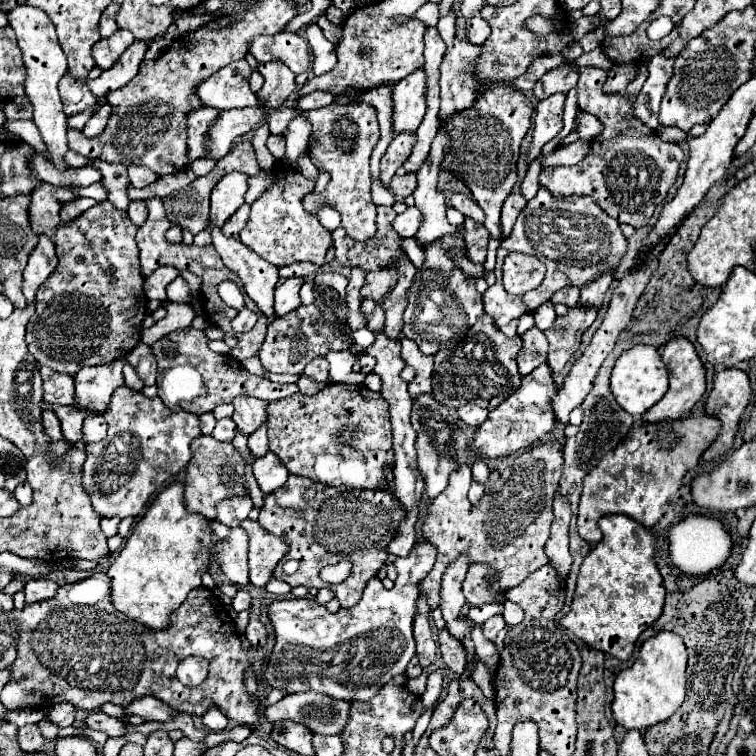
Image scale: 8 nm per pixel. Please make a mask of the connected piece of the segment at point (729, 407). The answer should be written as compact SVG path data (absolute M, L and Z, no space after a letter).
M731 367L731 369L723 369L719 373L715 373L713 377L713 391L709 393L707 397L707 403L705 403L705 411L713 417L717 417L723 425L719 437L713 441L713 445L703 453L703 461L715 461L719 457L723 457L731 447L733 447L733 441L735 441L735 435L737 435L737 429L739 429L739 421L749 405L749 399L751 399L751 381L747 377L745 371L737 369L737 367Z

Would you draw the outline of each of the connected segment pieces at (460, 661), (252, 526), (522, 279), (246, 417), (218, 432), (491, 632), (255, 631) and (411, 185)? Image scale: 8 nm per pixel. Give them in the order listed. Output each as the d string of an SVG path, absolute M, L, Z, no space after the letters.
M439 629L437 631L437 641L439 641L439 649L441 649L441 657L443 657L445 665L453 673L461 675L465 671L465 667L467 667L467 659L465 659L463 645L459 641L451 639L449 633L447 633L447 629Z
M245 519L241 527L249 533L249 581L255 587L265 587L273 575L277 561L287 553L287 544L283 539L273 537L269 531L265 531L257 521Z
M509 253L503 263L503 285L509 293L523 295L537 289L545 277L545 265L523 253Z
M239 395L235 397L233 405L235 405L233 421L245 435L251 435L261 423L267 421L267 413L265 413L267 401L255 399L251 395Z
M219 419L213 433L211 433L217 441L229 441L235 435L235 423L231 419Z
M495 615L495 617L491 617L489 621L485 621L485 623L481 625L483 635L485 635L489 641L495 641L497 633L499 633L503 627L505 627L505 619L503 619L501 615Z
M251 619L247 629L245 629L245 637L251 641L253 647L261 647L261 645L265 645L267 629L265 629L265 625L259 619Z
M405 173L405 175L395 175L389 183L389 191L397 197L397 199L403 199L407 195L411 195L415 189L415 175L413 173Z

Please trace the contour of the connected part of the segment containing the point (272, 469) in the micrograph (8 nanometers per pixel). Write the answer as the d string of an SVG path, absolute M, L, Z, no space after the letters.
M271 451L265 453L263 457L255 459L253 473L255 473L255 479L257 479L263 493L271 493L271 491L279 489L281 485L285 485L287 477L289 477L287 467Z

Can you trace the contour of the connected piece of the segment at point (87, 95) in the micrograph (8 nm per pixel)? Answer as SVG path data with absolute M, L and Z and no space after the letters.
M65 75L63 81L59 83L59 91L61 91L61 101L65 105L67 117L83 113L85 109L93 109L97 105L97 101L91 95L91 91L87 89L85 81L75 81L69 75Z

